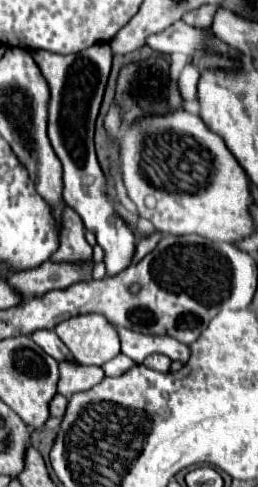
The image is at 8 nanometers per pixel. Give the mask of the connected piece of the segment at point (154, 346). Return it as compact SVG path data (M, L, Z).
M117 327L119 339L121 339L121 351L131 357L135 363L143 363L143 359L151 353L165 353L173 361L189 359L189 347L175 341L173 337L155 337L155 335L143 335L135 333L123 327Z

